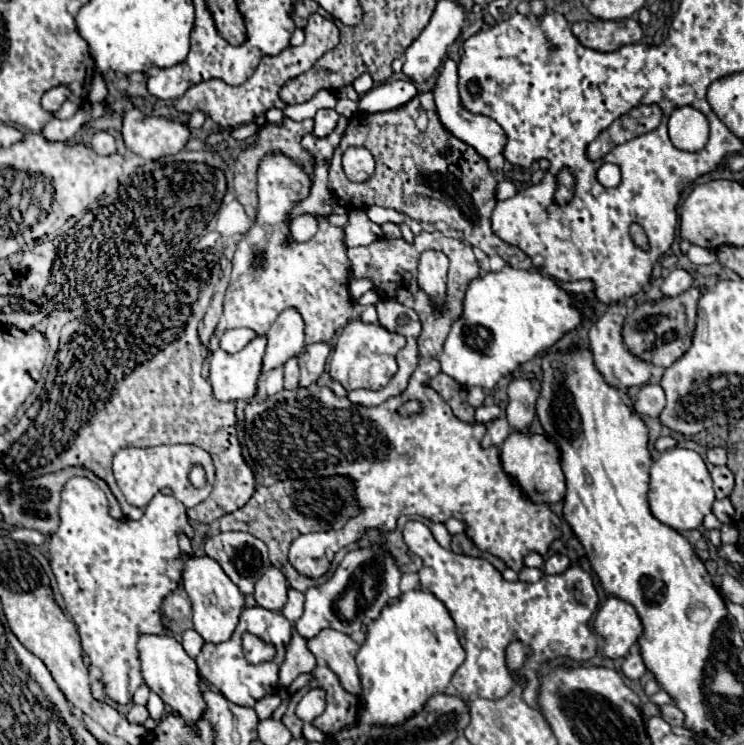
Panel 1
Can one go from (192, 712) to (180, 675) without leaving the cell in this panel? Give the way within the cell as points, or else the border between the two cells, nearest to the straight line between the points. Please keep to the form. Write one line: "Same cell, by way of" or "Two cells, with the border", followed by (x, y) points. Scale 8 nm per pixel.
Same cell, by way of (194, 700)

